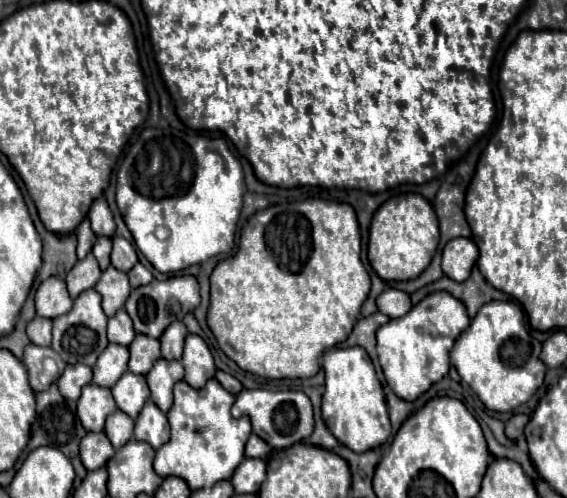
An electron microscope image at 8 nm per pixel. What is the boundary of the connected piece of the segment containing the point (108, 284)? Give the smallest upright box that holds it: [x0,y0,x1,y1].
[94,264,130,316]

